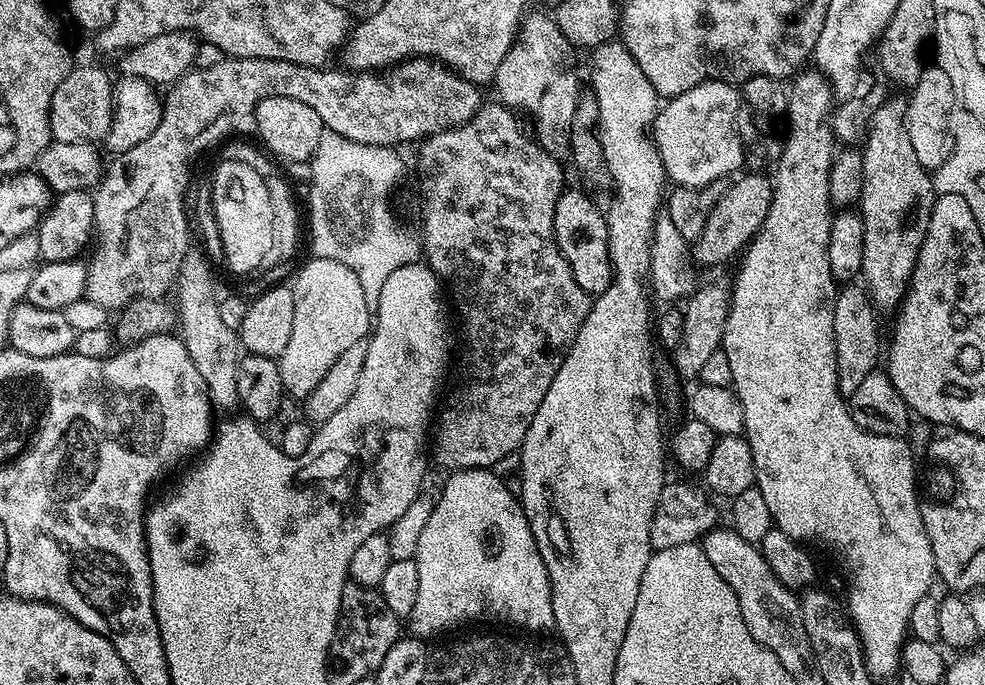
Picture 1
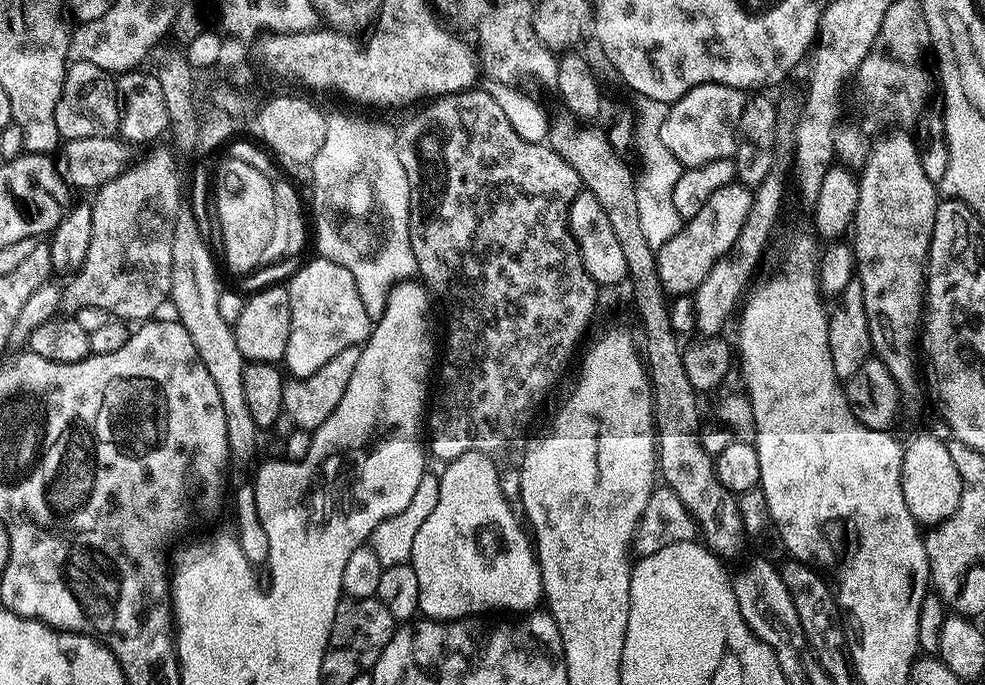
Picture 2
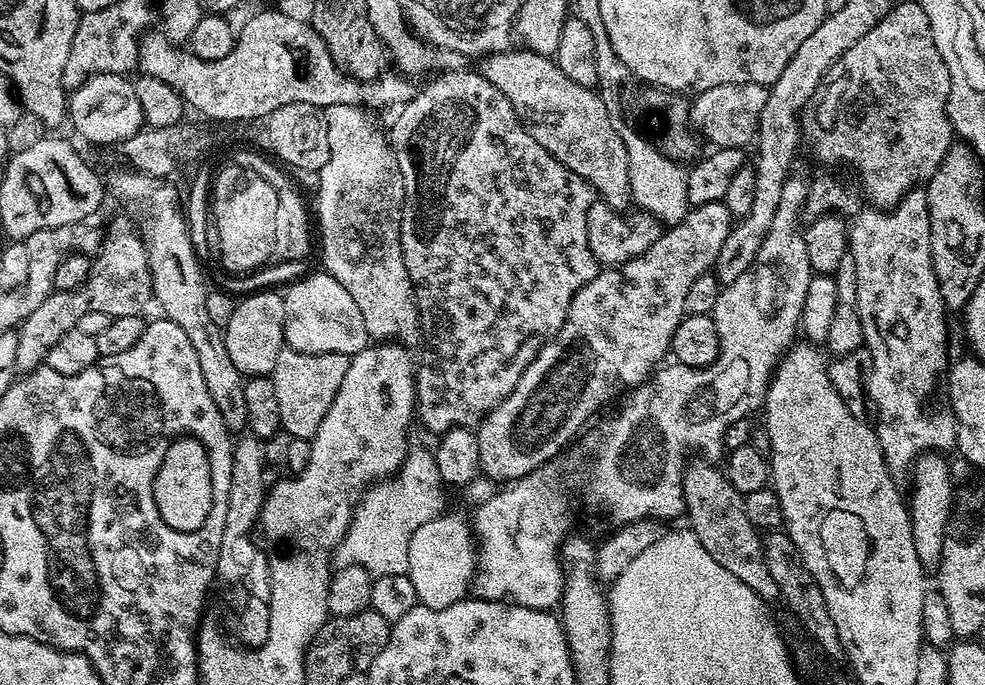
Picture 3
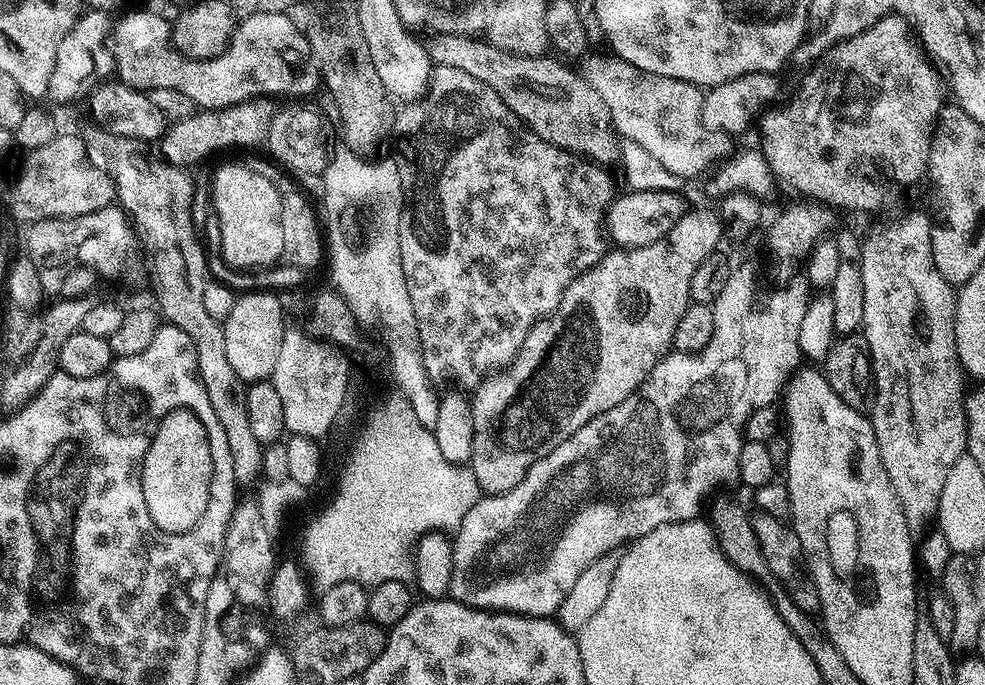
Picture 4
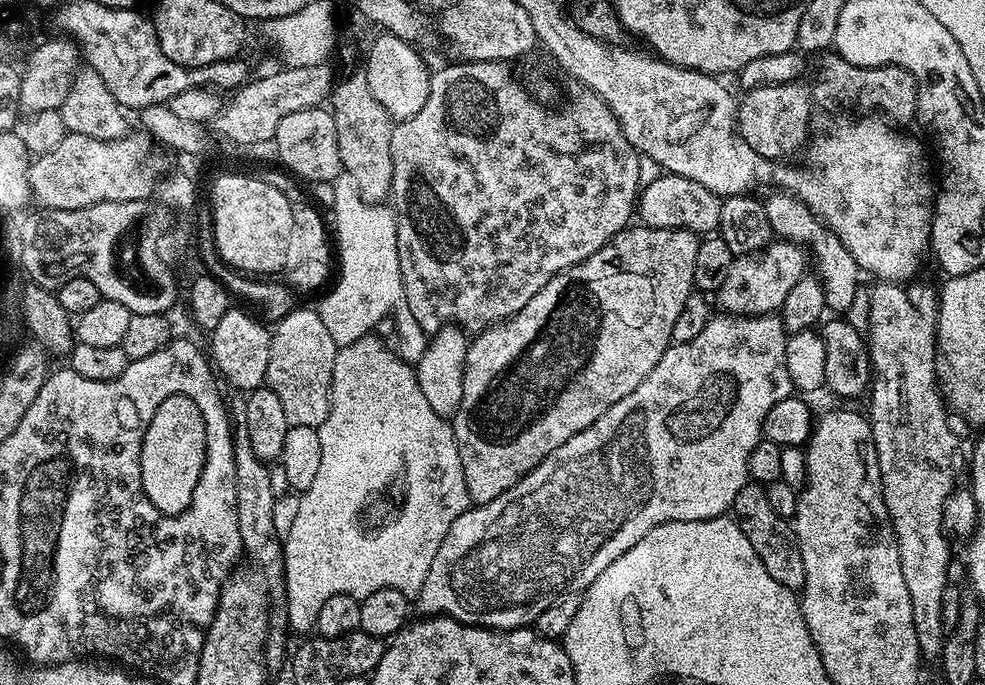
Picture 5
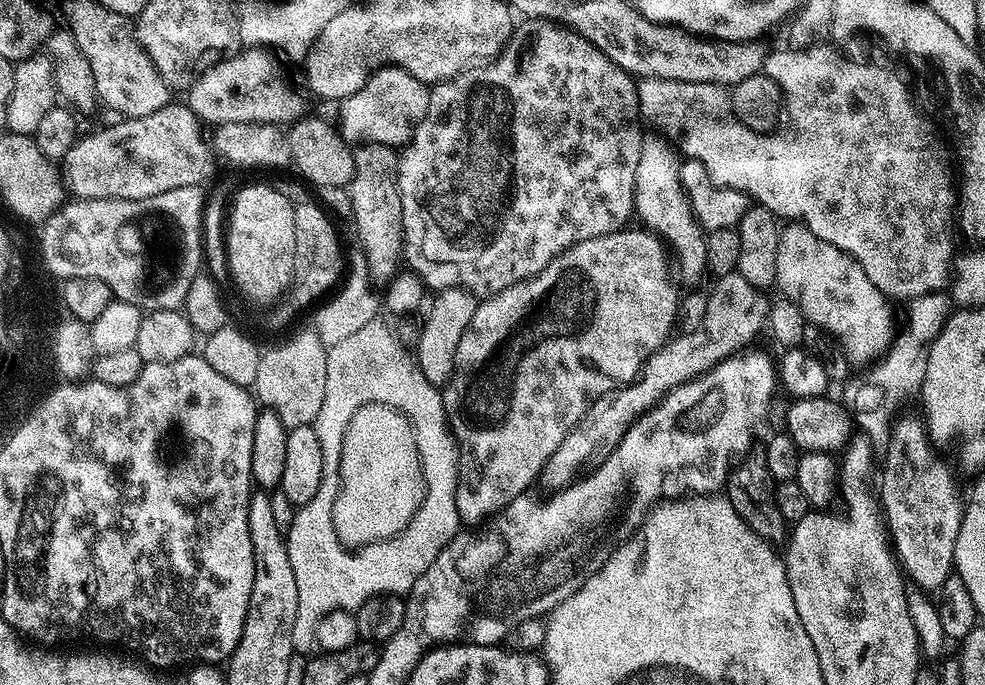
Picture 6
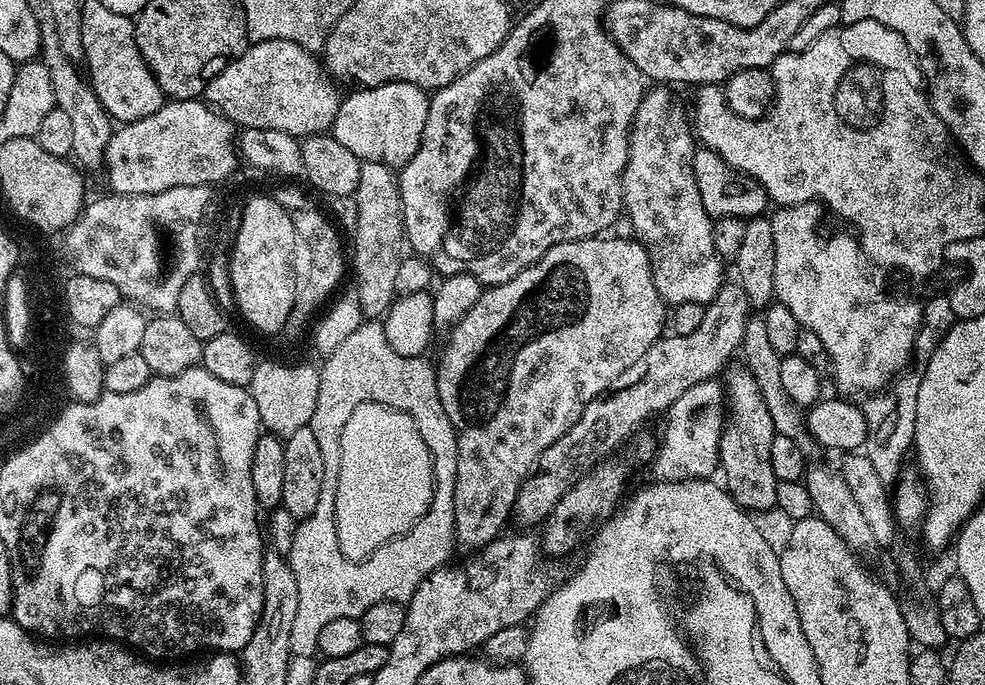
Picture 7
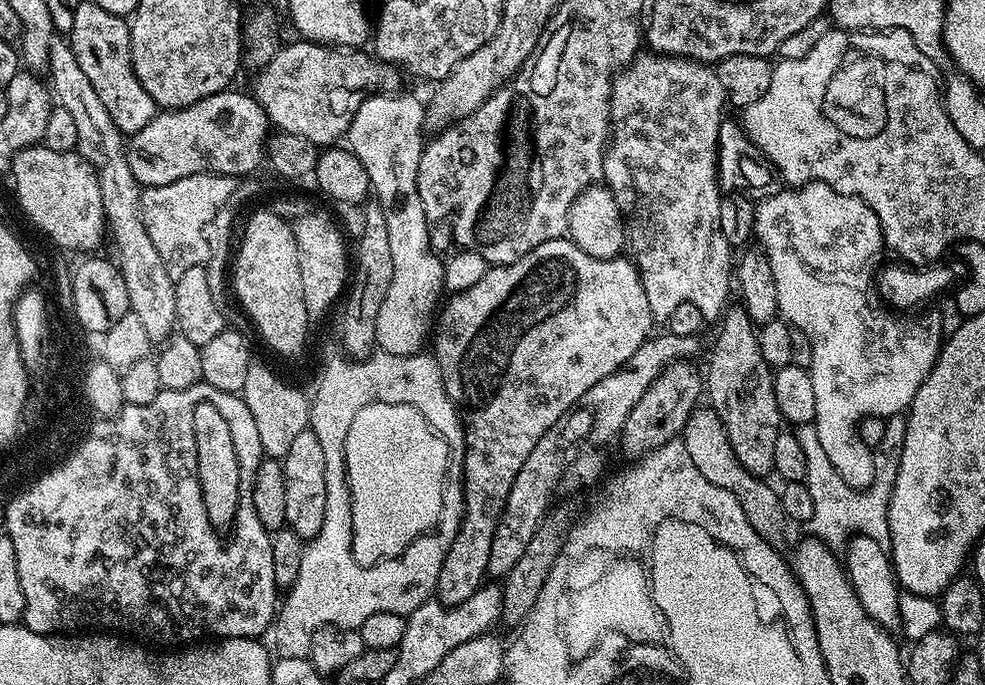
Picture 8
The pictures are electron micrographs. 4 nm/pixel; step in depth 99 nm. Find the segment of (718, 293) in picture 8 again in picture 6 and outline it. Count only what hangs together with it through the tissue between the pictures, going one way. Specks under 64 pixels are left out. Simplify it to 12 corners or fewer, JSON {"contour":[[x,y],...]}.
{"contour":[[664,138],[645,139],[635,215],[688,276],[705,275],[706,232]]}

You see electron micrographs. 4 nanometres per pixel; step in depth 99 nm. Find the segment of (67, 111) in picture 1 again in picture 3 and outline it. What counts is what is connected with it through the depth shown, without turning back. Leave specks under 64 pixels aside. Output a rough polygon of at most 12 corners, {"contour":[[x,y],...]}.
{"contour":[[93,72],[71,91],[69,123],[119,146],[145,127],[135,83]]}

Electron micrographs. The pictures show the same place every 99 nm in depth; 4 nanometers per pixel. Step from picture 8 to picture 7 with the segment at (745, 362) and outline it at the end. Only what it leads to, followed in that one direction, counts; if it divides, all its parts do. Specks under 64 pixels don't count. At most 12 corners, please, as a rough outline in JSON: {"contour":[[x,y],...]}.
{"contour":[[723,373],[723,487],[749,514],[776,508],[777,433],[755,374]]}

